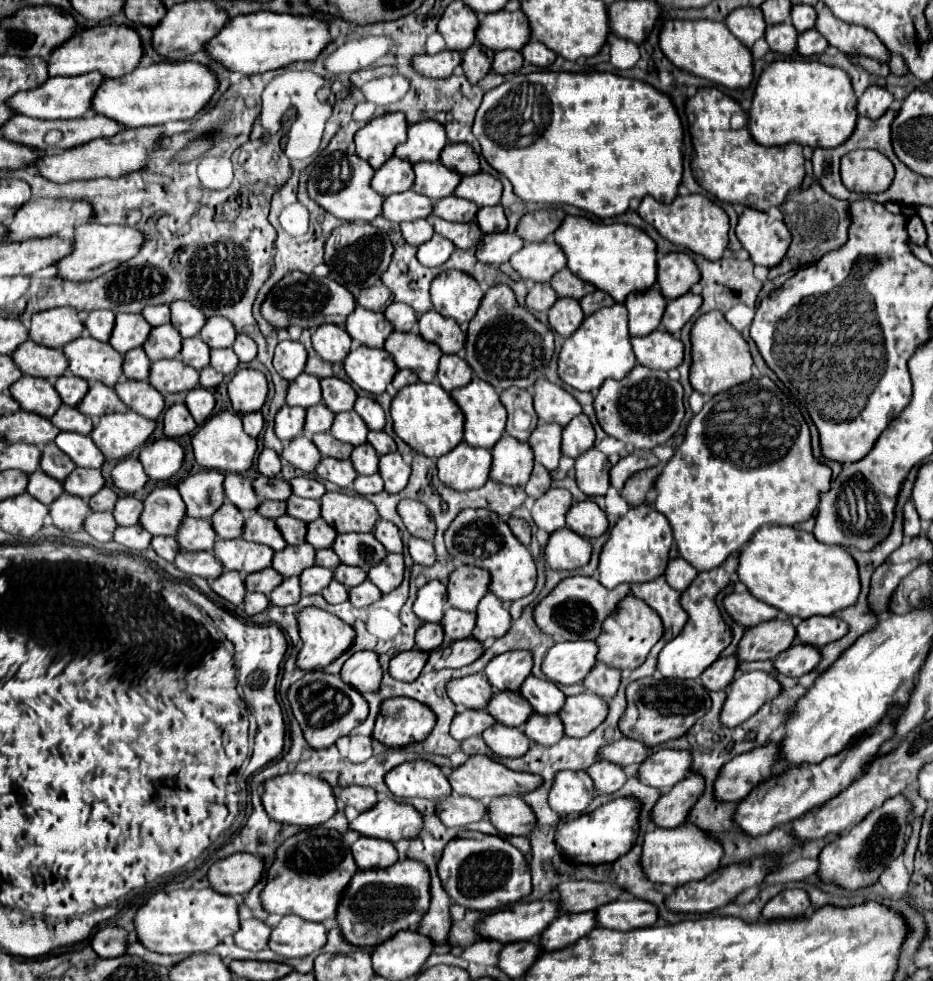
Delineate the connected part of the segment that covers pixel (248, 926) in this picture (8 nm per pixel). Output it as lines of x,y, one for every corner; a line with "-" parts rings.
248,918
240,922
238,932
234,934
234,942
236,946
250,950
250,952
258,952
264,950
268,944
268,932
272,932
262,920
256,918

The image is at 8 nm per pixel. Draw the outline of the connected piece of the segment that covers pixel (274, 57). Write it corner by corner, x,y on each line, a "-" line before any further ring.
254,12
230,18
226,26
204,44
204,52
230,72
258,74
278,70
292,62
314,60
330,42
328,22
316,16
288,16
276,12

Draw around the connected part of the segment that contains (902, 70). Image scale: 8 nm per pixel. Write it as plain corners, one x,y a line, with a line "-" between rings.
890,52
890,56
888,56
888,66
890,66
890,72
896,74
896,76
906,76
906,74
910,74
910,70
908,70
908,66
906,66
906,62
904,62
904,58
902,58
900,54

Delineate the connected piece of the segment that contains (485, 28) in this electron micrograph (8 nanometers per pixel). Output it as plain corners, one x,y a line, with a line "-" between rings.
520,10
516,12
492,12
492,14
480,14
480,22
476,28
476,40
492,50
520,50
530,38
528,32
528,20
524,20
524,14

